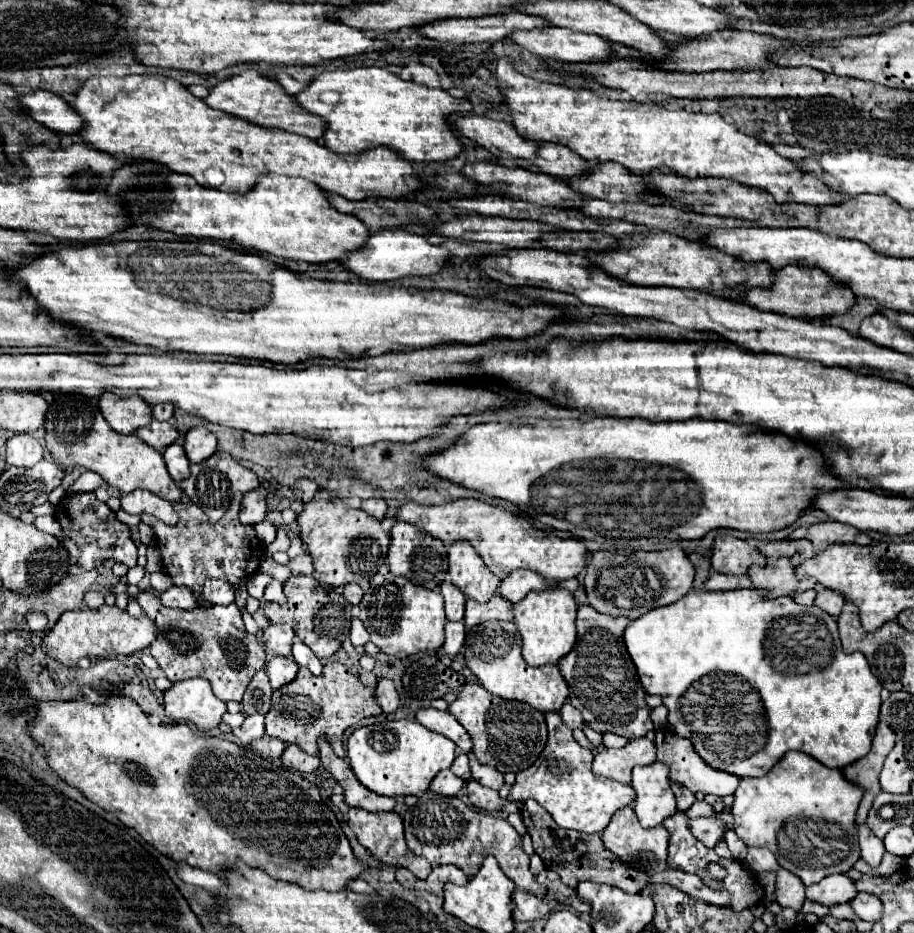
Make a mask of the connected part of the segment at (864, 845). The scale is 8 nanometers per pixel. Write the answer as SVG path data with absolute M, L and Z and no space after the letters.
M866 825L858 827L858 843L860 843L860 857L870 865L878 867L884 855L884 843L872 835L872 831Z

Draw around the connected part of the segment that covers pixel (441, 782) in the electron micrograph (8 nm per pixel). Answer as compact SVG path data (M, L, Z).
M444 769L444 771L440 771L440 773L432 779L430 789L432 789L434 793L438 793L438 795L454 797L454 795L460 793L462 785L464 785L464 781L462 781L460 777L456 777L450 769Z

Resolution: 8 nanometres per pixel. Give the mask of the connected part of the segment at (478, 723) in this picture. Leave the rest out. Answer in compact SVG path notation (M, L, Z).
M466 683L458 699L450 703L448 711L460 721L472 739L472 753L484 765L496 767L500 773L518 773L530 767L546 745L544 713L520 701L508 701L488 693L478 683Z

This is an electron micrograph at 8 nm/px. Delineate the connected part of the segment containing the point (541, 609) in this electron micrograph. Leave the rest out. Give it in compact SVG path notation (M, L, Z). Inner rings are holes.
M556 587L552 591L528 593L514 605L514 623L522 635L522 657L528 665L540 667L546 663L558 663L576 643L576 603L570 591Z

